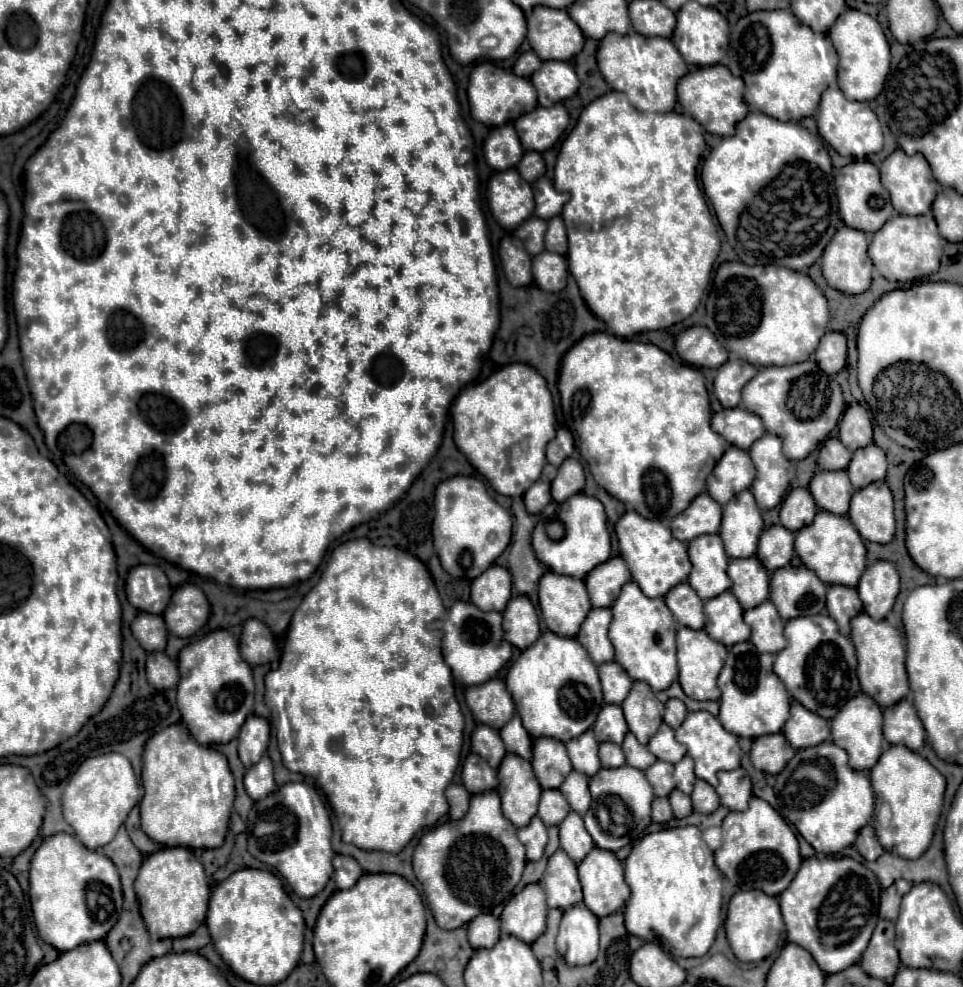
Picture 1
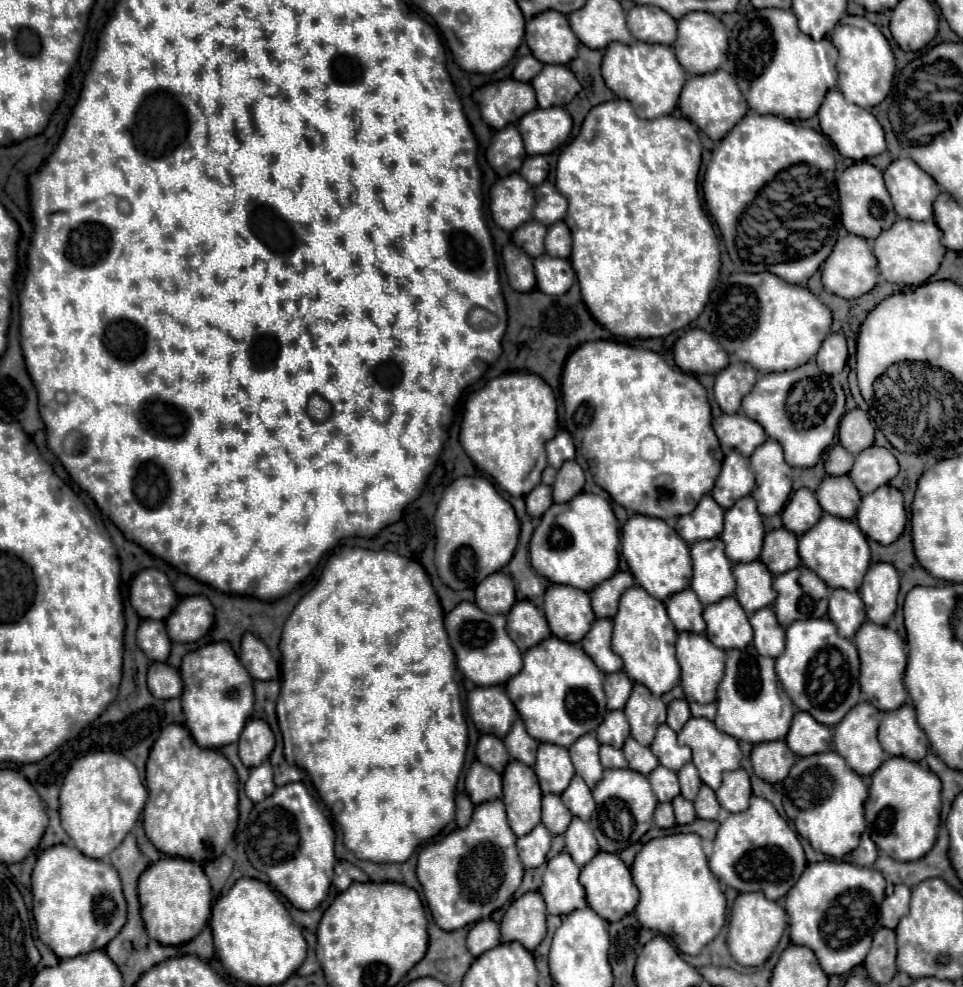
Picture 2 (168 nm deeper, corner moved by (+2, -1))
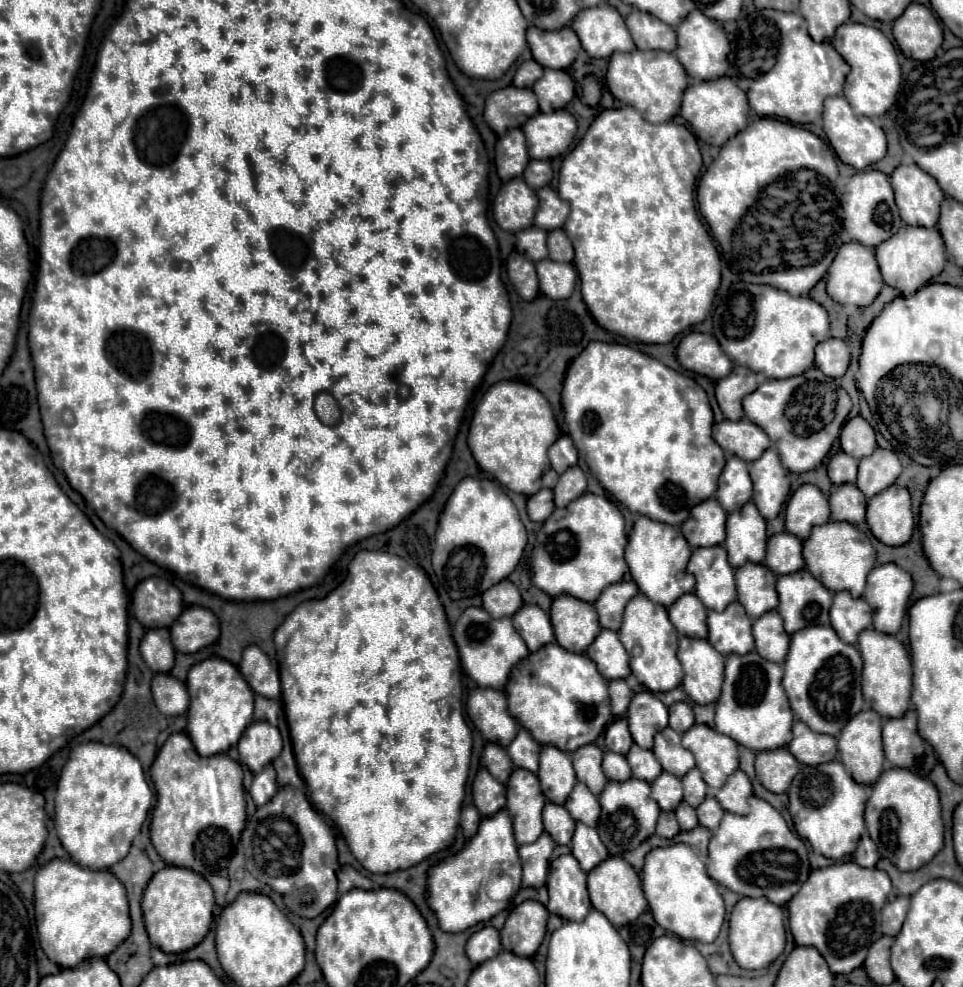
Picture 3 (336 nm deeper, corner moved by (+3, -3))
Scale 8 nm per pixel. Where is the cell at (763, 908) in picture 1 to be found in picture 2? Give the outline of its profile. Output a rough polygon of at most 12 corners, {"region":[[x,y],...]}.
{"region":[[762,892],[738,894],[728,948],[760,966],[786,928],[786,912]]}

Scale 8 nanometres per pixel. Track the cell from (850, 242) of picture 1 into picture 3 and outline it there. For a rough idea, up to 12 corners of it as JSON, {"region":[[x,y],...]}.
{"region":[[849,242],[827,272],[839,304],[869,306],[883,278],[875,250]]}

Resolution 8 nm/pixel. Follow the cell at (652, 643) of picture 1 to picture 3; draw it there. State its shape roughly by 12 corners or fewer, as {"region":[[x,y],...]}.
{"region":[[637,594],[619,640],[651,692],[681,684],[667,608]]}

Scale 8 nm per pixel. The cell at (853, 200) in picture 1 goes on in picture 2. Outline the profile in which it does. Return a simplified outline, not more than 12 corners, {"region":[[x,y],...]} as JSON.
{"region":[[856,162],[838,178],[842,224],[872,240],[898,218],[882,170]]}

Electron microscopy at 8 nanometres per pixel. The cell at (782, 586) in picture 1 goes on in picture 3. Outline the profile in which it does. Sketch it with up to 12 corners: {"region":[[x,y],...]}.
{"region":[[807,570],[779,576],[787,634],[827,626],[833,594]]}

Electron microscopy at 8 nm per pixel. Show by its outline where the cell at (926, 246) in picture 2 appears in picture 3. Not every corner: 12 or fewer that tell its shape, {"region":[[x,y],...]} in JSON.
{"region":[[903,226],[875,256],[885,284],[915,294],[947,264],[937,228]]}

